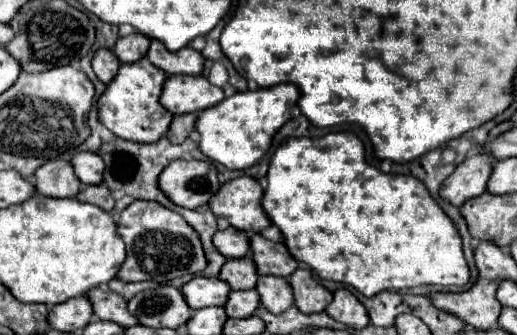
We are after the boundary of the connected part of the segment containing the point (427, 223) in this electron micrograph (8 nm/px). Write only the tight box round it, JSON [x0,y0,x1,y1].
[263,132,471,296]

